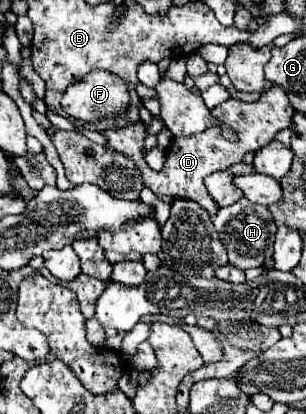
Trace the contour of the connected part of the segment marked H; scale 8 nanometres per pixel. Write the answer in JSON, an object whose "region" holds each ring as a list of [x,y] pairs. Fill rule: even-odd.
{"region":[[[240,198],[236,204],[220,208],[220,212],[212,218],[212,222],[214,222],[214,226],[222,238],[222,244],[228,250],[230,262],[240,270],[262,266],[262,262],[266,258],[270,258],[270,252],[274,252],[272,246],[274,246],[276,224],[274,224],[270,210],[266,206],[250,204],[250,200]]]}

